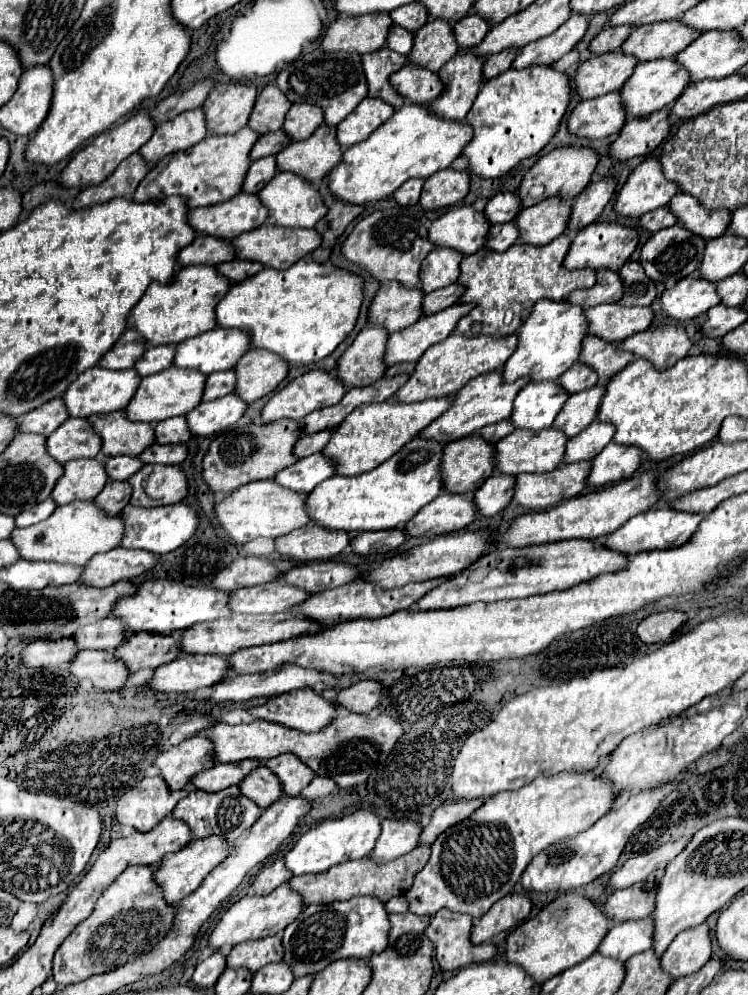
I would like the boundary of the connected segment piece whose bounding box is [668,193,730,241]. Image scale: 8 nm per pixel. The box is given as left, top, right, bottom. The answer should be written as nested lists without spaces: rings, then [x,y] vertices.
[[[676,193],[670,199],[668,209],[678,219],[678,225],[706,241],[722,235],[730,221],[730,213],[726,213],[726,209],[702,209],[698,201],[694,201],[694,197],[688,197],[686,193]]]

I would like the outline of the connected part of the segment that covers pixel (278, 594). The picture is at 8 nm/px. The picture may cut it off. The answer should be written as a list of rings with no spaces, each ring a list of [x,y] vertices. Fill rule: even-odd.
[[[282,581],[254,585],[236,589],[230,593],[228,607],[232,613],[280,613],[286,611],[298,601],[304,601],[310,593],[302,593],[300,589],[294,589]]]

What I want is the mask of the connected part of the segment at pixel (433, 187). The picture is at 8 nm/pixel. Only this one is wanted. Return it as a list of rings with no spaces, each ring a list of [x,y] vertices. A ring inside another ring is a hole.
[[[444,169],[430,175],[420,195],[422,209],[434,211],[434,209],[456,205],[466,197],[468,181],[470,175],[466,171],[454,171],[454,169]]]

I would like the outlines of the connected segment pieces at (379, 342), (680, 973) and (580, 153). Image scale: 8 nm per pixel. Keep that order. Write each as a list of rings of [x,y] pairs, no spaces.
[[[364,327],[354,343],[342,353],[336,365],[336,377],[344,387],[366,387],[384,375],[384,347],[386,331],[382,327]]]
[[[698,925],[678,935],[670,943],[670,947],[660,959],[660,967],[672,979],[680,979],[696,973],[702,965],[706,965],[710,959],[710,953],[712,953],[712,947],[710,947],[708,927]]]
[[[560,147],[560,149],[554,149],[548,155],[540,157],[536,161],[536,165],[524,175],[524,179],[522,179],[516,195],[520,197],[522,207],[530,207],[532,205],[530,189],[534,185],[544,185],[542,199],[548,199],[548,197],[574,199],[590,183],[590,177],[592,177],[592,173],[596,169],[596,163],[598,163],[596,153],[592,149],[586,149],[586,147]]]

